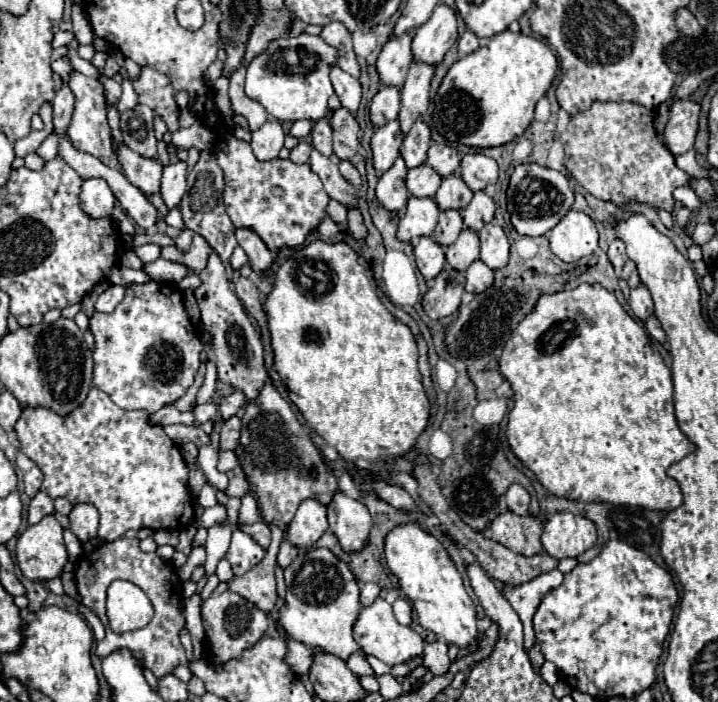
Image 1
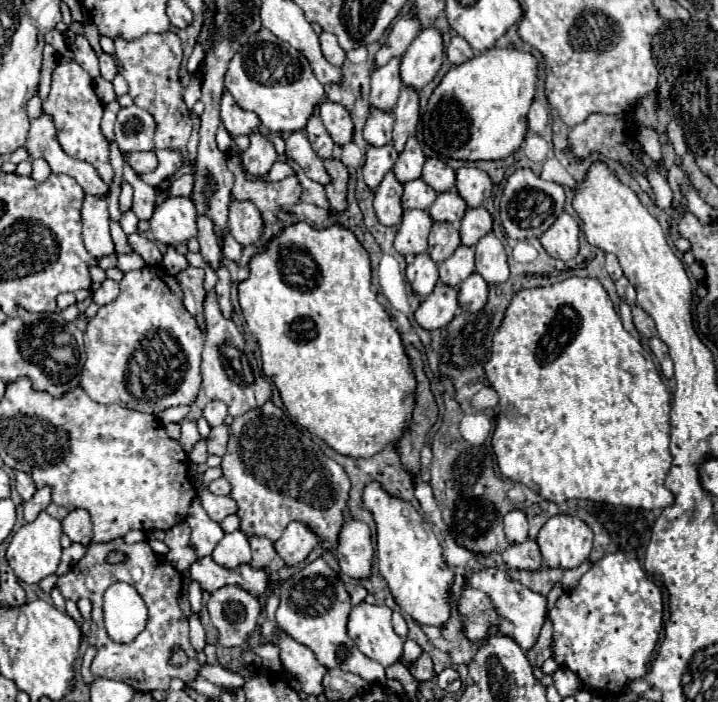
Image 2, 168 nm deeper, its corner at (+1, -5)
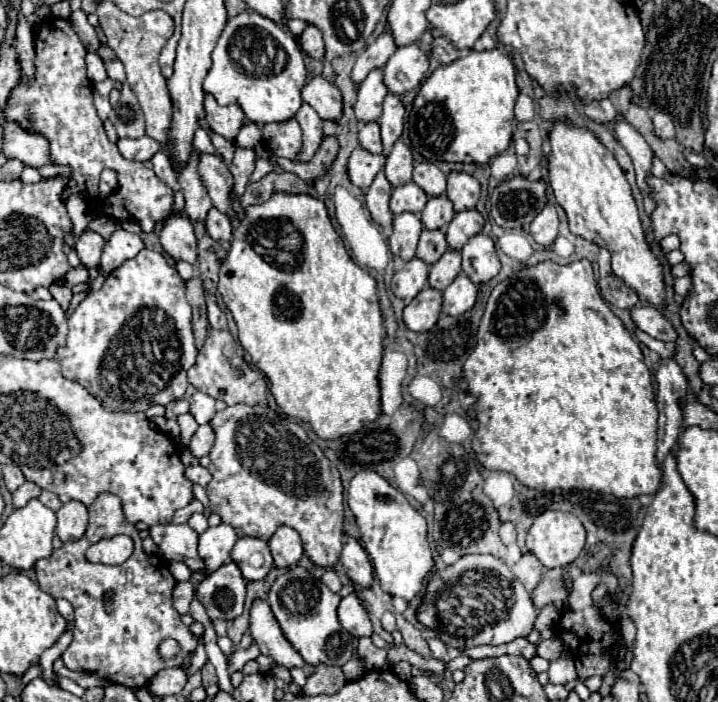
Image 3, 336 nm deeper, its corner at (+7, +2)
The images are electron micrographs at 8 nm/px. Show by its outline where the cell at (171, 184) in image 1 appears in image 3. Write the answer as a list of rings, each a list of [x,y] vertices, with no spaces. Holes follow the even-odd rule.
[[[182,214],[168,216],[164,228],[160,230],[160,244],[174,260],[184,260],[190,264],[198,262],[194,228]]]

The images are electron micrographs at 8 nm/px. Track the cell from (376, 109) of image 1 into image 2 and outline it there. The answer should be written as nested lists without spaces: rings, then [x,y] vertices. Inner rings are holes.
[[[372,109],[370,117],[364,125],[364,139],[370,145],[382,147],[386,143],[392,141],[392,127],[394,127],[394,119],[390,111],[380,111],[380,109]]]

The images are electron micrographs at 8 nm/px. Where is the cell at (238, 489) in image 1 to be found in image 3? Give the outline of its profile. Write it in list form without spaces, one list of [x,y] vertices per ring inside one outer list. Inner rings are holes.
[[[192,464],[192,466],[186,466],[184,468],[184,474],[186,478],[192,482],[192,484],[200,484],[200,486],[208,486],[208,482],[212,480],[212,474],[200,466],[200,464]]]

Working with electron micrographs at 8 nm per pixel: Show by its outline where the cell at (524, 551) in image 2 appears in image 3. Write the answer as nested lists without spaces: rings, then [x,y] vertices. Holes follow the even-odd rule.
[[[530,552],[522,556],[522,560],[518,564],[512,566],[512,572],[516,574],[516,578],[524,584],[524,588],[528,590],[528,594],[534,592],[534,588],[538,586],[538,580],[542,576],[542,564],[538,562],[536,556],[532,556]]]

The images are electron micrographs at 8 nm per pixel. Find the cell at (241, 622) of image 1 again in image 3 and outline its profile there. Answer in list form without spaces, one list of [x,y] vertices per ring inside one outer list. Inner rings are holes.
[[[234,562],[222,564],[208,574],[196,588],[196,598],[204,604],[210,620],[232,620],[242,614],[246,596],[246,580]]]

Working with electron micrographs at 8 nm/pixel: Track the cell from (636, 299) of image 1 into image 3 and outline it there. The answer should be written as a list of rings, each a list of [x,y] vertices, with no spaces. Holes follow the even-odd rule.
[[[634,306],[632,320],[636,322],[636,326],[642,332],[650,334],[656,340],[676,342],[676,338],[678,338],[678,332],[674,330],[672,322],[654,306]]]

